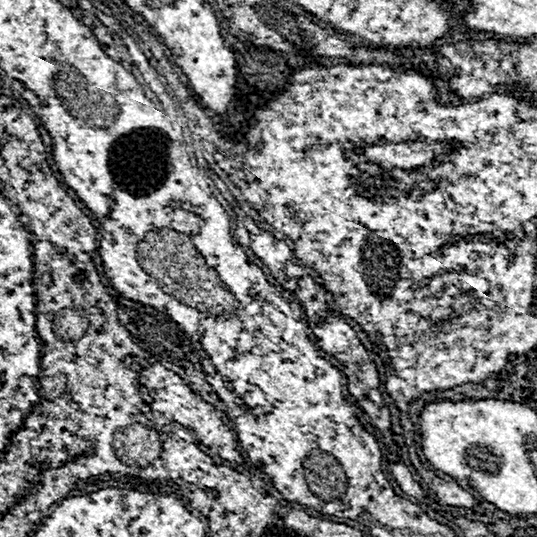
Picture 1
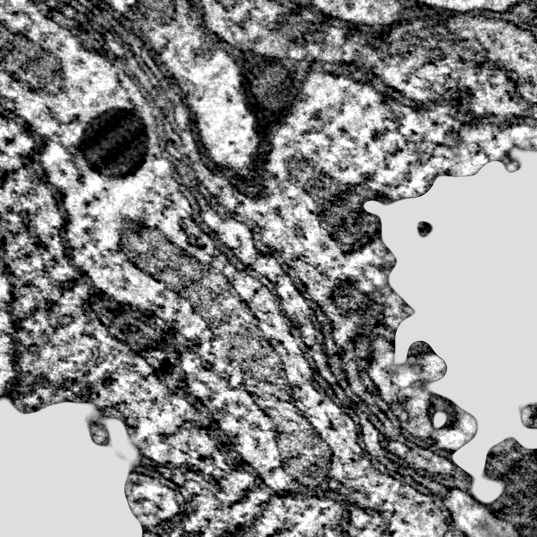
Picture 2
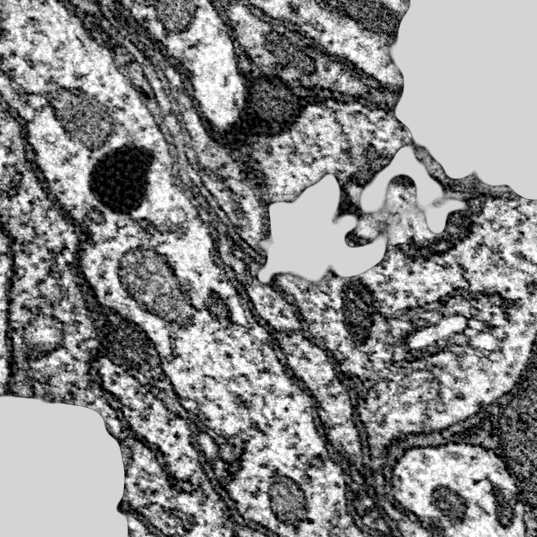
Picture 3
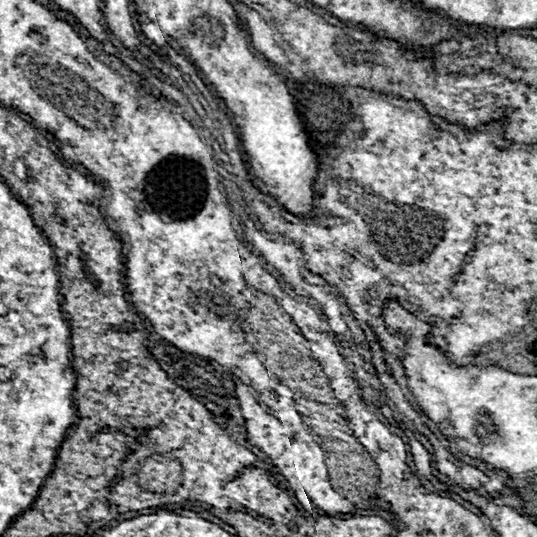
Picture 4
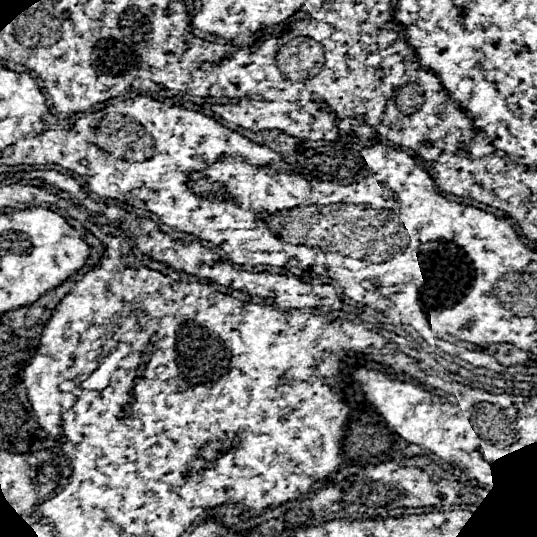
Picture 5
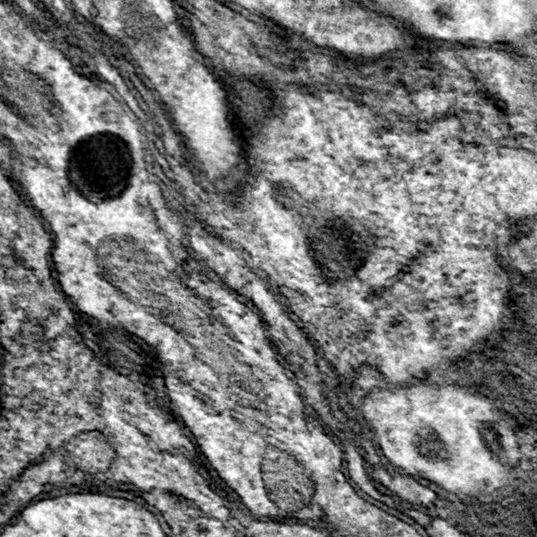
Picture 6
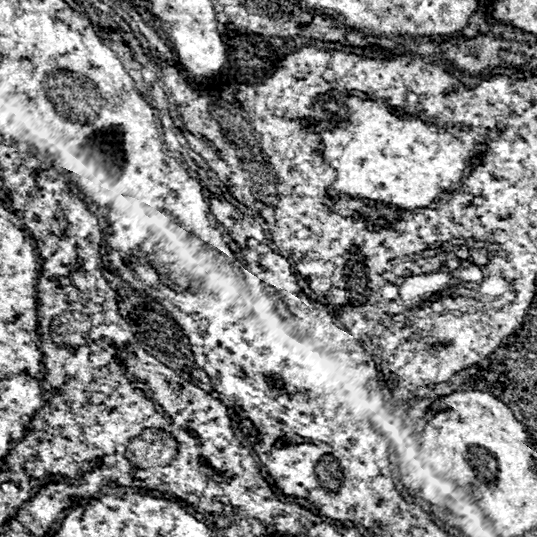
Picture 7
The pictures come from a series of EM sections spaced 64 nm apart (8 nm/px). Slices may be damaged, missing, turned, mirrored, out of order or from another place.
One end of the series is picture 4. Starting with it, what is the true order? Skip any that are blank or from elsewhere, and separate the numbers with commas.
4, 2, 6, 5, 1, 3, 7

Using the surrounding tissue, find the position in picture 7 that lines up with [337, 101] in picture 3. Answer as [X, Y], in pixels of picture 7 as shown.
[319, 54]

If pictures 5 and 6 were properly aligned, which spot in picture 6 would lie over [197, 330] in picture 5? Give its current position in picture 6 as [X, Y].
[328, 279]

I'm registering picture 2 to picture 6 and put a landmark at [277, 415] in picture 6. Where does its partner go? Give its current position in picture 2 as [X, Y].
[293, 389]

